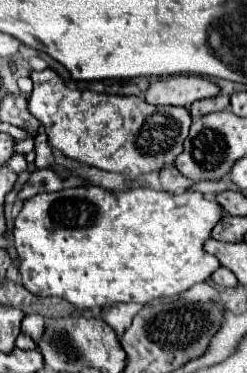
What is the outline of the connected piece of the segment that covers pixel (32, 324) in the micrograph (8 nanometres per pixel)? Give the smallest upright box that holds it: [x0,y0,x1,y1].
[22,314,46,342]

